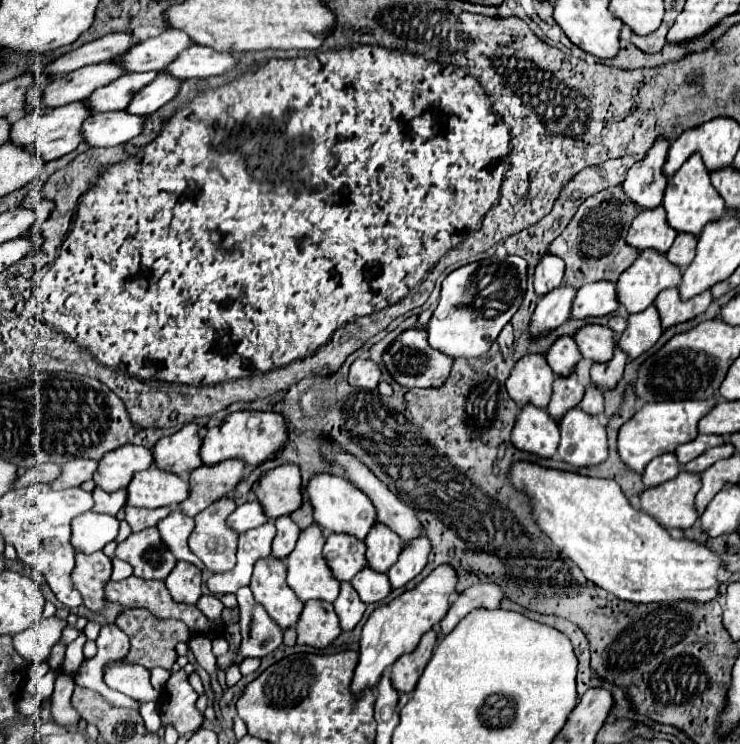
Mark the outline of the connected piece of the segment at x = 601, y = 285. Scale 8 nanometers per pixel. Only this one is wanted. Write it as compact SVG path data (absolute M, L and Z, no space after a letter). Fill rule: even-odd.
M597 281L581 287L575 295L571 317L573 319L587 319L587 317L603 317L615 313L619 309L615 283Z

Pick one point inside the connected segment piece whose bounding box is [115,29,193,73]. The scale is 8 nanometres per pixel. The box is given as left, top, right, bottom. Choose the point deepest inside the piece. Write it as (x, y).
(152, 55)

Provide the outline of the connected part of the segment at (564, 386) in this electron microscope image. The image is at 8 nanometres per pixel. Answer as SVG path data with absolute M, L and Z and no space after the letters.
M575 373L567 379L557 377L553 383L553 397L551 397L551 403L547 407L553 421L559 423L563 419L563 413L567 413L567 409L577 407L579 401L583 399L583 393L585 393L585 387L577 381Z

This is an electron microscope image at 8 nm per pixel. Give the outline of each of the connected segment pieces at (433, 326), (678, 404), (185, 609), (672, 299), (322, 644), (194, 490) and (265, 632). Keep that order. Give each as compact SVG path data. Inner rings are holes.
M515 255L487 257L449 273L441 301L429 321L429 345L449 357L477 357L489 351L501 329L519 309L527 283L527 261Z
M713 395L707 401L661 401L661 403L647 403L641 411L637 411L637 415L633 419L629 419L621 431L619 431L619 455L621 461L635 469L637 473L641 473L645 469L645 465L655 459L657 455L663 453L673 453L679 445L693 441L699 431L697 431L697 423L709 413L709 409L713 409L717 405L717 397Z
M131 575L119 583L109 581L105 585L105 591L107 601L121 603L123 607L149 609L159 619L179 619L195 633L203 633L207 627L207 617L195 605L173 601L163 581L143 581Z
M667 289L663 293L659 293L659 297L655 299L655 307L661 319L661 329L669 329L677 323L685 323L695 319L697 315L705 313L707 307L711 303L711 293L705 291L689 301L681 301L679 299L679 291L677 289Z
M307 601L295 631L297 645L309 645L315 649L329 647L341 635L339 619L333 611L333 605L327 601Z
M227 459L219 465L201 465L199 469L191 471L191 493L179 505L181 511L189 517L195 517L217 499L229 495L243 479L245 467L247 463L243 459Z
M241 587L235 595L239 601L239 625L243 635L237 661L237 665L241 665L241 661L249 657L261 659L275 651L283 643L283 631L267 615L263 605L253 599L249 587Z

